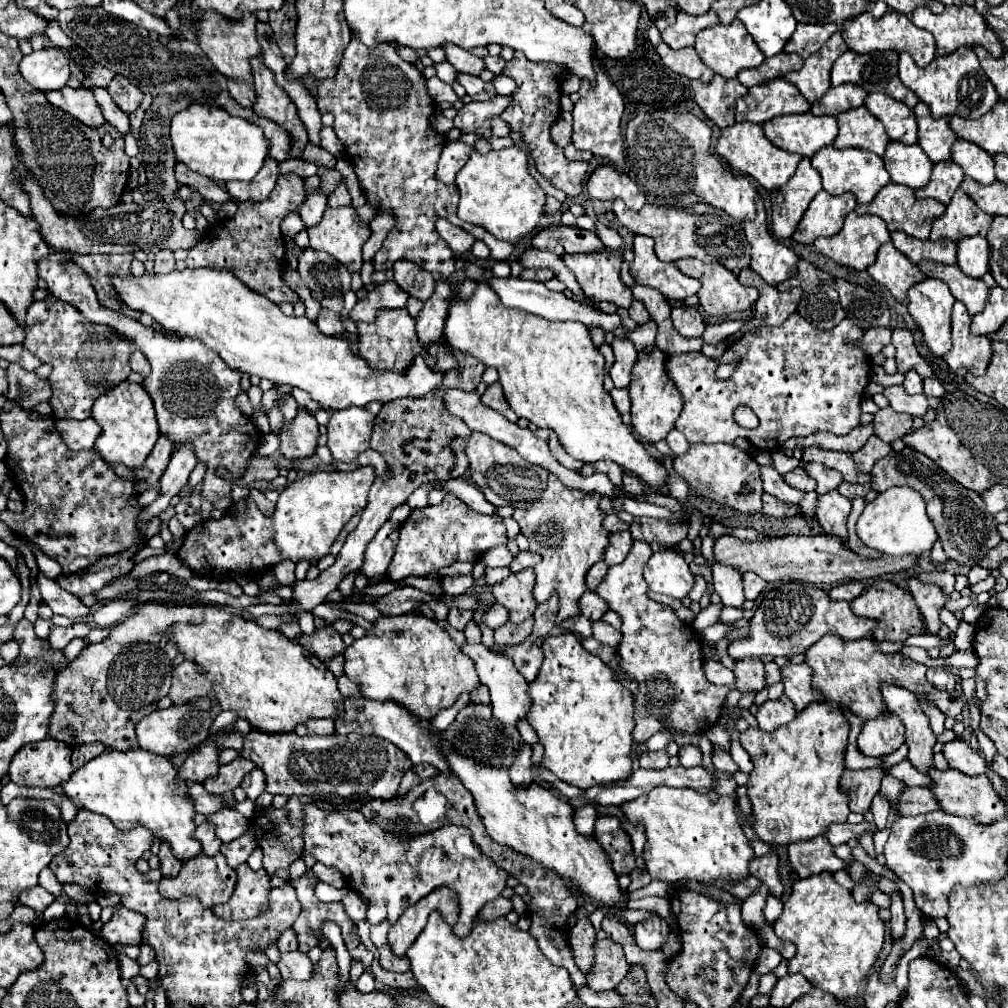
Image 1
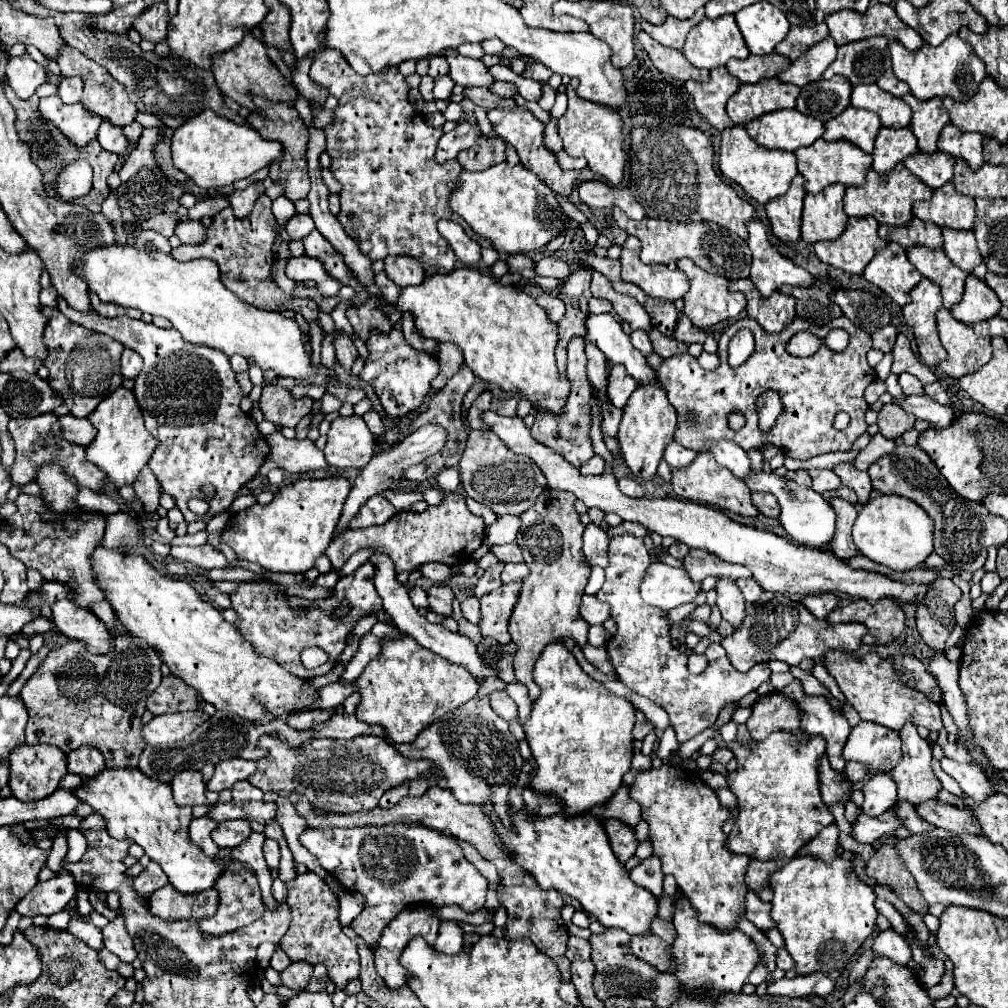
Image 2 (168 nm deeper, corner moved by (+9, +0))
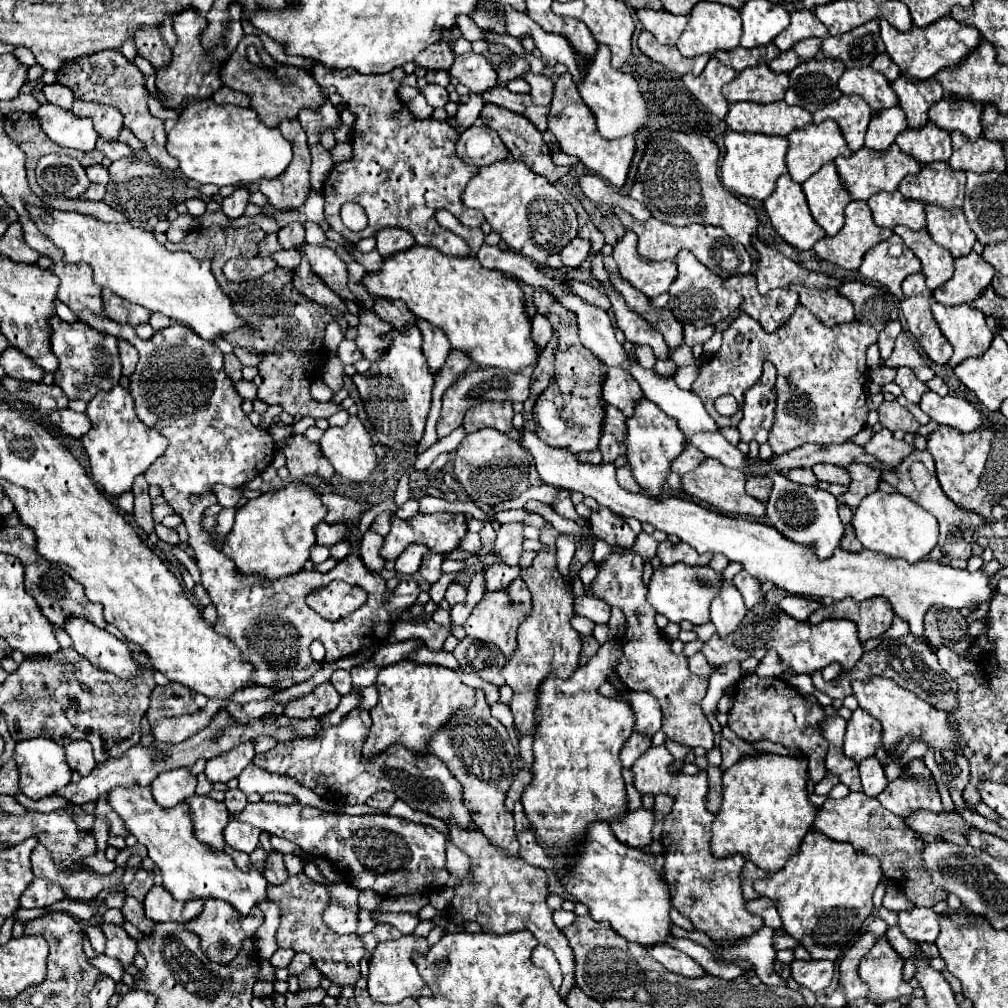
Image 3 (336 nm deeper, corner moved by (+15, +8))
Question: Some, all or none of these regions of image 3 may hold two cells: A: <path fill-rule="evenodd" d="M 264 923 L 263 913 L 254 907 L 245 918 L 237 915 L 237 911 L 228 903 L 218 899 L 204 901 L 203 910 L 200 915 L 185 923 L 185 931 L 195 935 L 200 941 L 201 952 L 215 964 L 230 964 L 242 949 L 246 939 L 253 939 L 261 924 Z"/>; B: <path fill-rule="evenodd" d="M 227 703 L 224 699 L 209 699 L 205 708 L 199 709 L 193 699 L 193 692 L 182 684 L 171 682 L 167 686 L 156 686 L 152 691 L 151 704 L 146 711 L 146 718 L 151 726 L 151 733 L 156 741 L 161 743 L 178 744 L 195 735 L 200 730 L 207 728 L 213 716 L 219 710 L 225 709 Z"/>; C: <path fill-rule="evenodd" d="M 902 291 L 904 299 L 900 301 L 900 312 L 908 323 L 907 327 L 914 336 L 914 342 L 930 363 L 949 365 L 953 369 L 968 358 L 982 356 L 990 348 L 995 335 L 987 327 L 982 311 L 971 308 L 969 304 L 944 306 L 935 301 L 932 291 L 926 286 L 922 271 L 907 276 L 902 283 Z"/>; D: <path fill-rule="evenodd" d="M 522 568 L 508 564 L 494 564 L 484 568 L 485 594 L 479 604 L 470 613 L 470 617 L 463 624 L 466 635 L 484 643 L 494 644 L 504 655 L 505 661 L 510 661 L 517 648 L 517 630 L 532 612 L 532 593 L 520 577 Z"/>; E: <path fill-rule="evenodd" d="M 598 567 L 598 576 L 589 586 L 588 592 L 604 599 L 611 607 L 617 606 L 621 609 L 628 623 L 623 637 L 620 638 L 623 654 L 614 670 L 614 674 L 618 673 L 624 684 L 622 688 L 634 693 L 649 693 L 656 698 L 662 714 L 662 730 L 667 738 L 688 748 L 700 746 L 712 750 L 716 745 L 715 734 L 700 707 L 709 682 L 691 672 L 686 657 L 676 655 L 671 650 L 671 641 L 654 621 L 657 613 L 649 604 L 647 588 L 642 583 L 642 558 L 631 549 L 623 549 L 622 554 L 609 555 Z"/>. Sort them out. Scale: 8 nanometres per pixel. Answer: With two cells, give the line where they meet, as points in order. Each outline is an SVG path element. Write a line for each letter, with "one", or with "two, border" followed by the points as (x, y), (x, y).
A: one
B: two, border (198, 708), (193, 714), (160, 718), (152, 727)
C: two, border (935, 301), (930, 310), (941, 333), (951, 345), (952, 355), (948, 360), (949, 364)
D: two, border (519, 577), (516, 577), (506, 587), (485, 592)
E: one

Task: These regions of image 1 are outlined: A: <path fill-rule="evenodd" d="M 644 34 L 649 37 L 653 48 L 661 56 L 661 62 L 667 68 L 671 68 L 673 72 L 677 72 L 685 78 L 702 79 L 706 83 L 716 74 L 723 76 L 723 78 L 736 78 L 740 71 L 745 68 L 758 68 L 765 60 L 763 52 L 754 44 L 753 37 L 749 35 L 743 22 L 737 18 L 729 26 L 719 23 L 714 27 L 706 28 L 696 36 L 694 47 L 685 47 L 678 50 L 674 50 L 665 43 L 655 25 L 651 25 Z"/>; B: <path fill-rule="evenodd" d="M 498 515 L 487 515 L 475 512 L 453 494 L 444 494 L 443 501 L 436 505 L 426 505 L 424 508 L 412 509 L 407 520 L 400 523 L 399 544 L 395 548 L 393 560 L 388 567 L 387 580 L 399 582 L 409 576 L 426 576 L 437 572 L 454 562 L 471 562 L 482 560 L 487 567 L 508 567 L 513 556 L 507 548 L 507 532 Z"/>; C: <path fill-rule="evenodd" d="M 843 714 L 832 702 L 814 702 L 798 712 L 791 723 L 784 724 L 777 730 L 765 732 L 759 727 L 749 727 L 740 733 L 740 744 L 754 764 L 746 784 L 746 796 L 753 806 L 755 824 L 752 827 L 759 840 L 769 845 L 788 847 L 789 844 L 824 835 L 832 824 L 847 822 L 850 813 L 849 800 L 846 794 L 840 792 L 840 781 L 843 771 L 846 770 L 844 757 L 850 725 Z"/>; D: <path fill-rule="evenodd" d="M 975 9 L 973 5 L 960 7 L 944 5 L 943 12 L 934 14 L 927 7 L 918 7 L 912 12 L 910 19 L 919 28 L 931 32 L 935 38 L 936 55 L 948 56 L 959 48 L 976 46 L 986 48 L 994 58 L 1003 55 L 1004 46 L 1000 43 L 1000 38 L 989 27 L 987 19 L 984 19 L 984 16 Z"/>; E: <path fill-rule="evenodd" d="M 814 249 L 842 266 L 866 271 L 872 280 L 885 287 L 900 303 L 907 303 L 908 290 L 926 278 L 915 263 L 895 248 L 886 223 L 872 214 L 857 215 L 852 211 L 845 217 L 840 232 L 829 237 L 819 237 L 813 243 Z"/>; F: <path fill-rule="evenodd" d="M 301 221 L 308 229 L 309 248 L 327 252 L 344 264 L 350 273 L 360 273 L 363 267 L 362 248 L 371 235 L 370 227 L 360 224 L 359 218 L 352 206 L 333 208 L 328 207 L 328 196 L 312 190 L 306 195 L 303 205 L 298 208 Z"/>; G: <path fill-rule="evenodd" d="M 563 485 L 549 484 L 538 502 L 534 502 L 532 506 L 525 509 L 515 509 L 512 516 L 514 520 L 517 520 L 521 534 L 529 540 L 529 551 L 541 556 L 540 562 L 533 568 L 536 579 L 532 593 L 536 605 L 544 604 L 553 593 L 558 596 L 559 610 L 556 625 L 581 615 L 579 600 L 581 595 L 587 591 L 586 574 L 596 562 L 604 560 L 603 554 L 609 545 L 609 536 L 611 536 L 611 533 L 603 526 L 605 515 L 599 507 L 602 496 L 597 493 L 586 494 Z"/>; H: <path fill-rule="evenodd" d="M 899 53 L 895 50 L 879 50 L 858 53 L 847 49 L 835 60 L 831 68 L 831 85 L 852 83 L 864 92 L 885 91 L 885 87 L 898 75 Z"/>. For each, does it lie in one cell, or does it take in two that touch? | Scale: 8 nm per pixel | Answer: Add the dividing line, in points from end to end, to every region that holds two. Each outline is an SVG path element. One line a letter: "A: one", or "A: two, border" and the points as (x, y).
A: two, border (694, 47), (700, 60), (715, 74)
B: two, border (506, 545), (495, 545), (479, 558)
C: one
D: one
E: two, border (890, 241), (884, 243), (877, 250), (873, 263), (866, 270)
F: two, border (327, 206), (319, 222), (308, 229)
G: one
H: one

